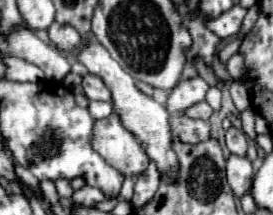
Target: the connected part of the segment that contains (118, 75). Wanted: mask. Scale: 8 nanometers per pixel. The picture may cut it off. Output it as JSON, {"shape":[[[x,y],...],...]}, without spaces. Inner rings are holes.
{"shape":[[[91,42],[85,50],[81,50],[81,54],[77,56],[77,60],[87,66],[89,74],[99,76],[109,86],[111,96],[113,96],[111,98],[113,110],[121,116],[123,126],[137,136],[137,140],[145,148],[147,156],[153,162],[157,162],[159,172],[167,174],[167,176],[171,176],[175,180],[177,178],[177,170],[179,170],[179,162],[177,162],[177,156],[175,156],[175,152],[171,148],[173,134],[171,134],[171,128],[169,128],[169,114],[167,114],[165,106],[159,104],[159,102],[155,102],[151,96],[143,94],[141,90],[137,90],[135,88],[135,80],[107,54],[107,50],[99,42]]]}

